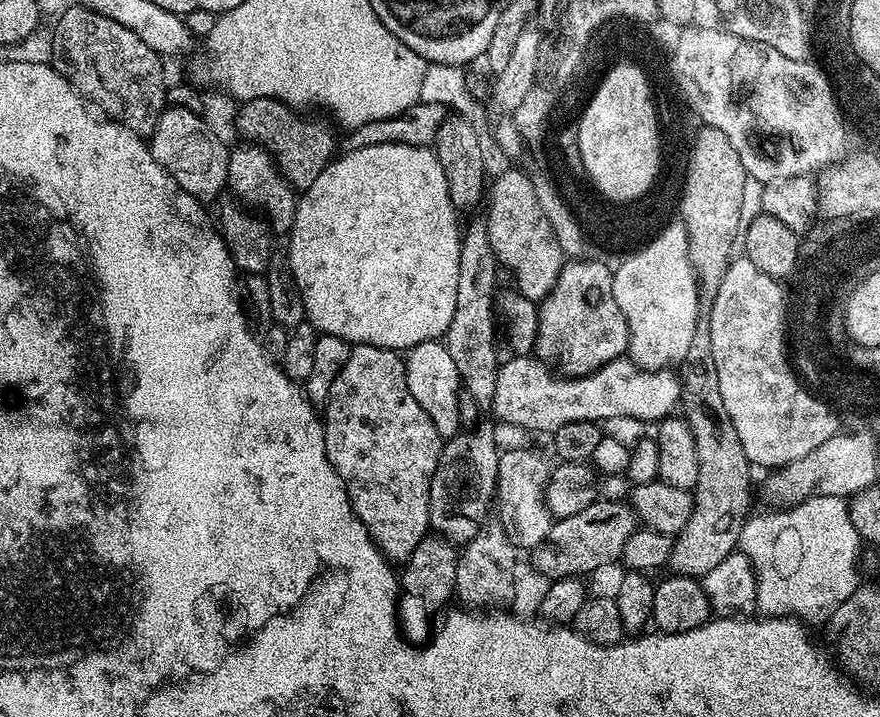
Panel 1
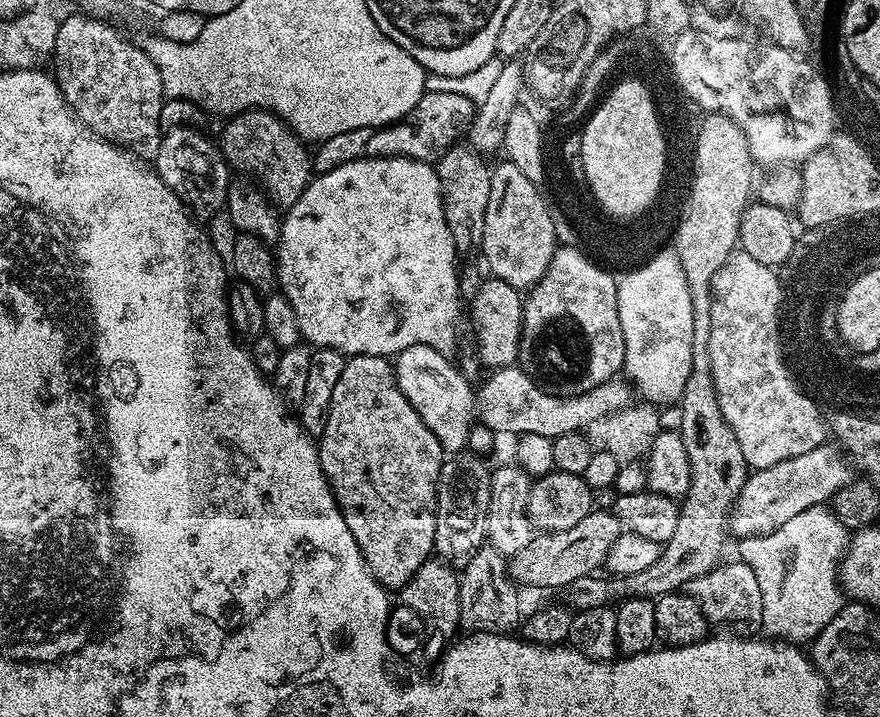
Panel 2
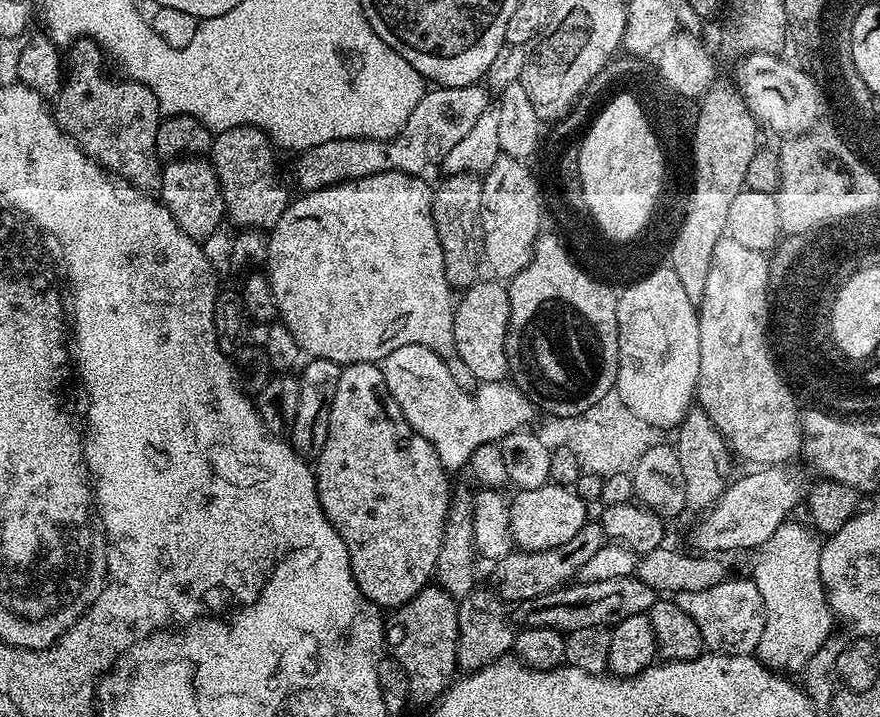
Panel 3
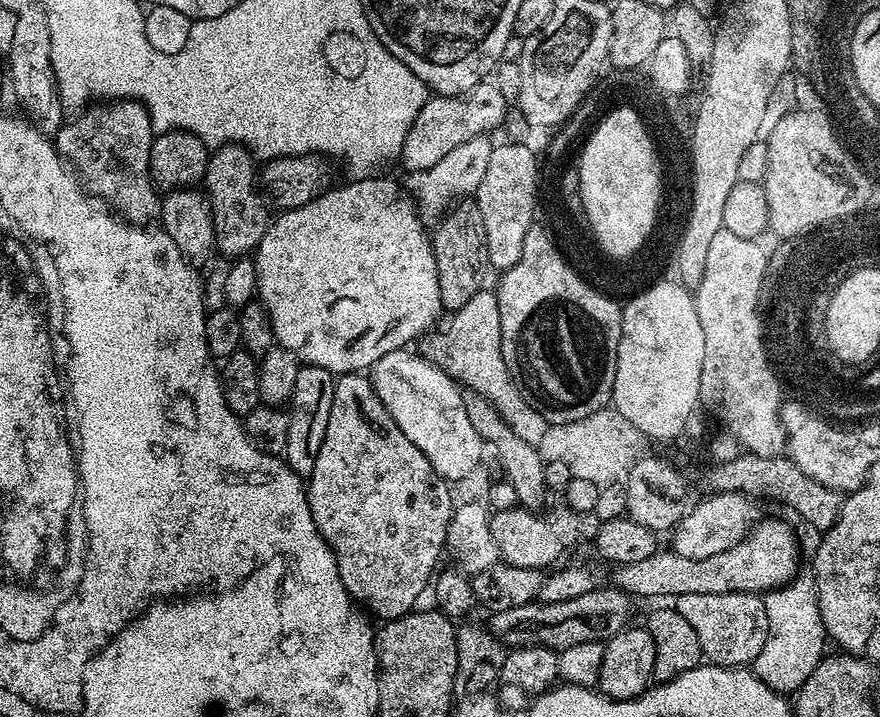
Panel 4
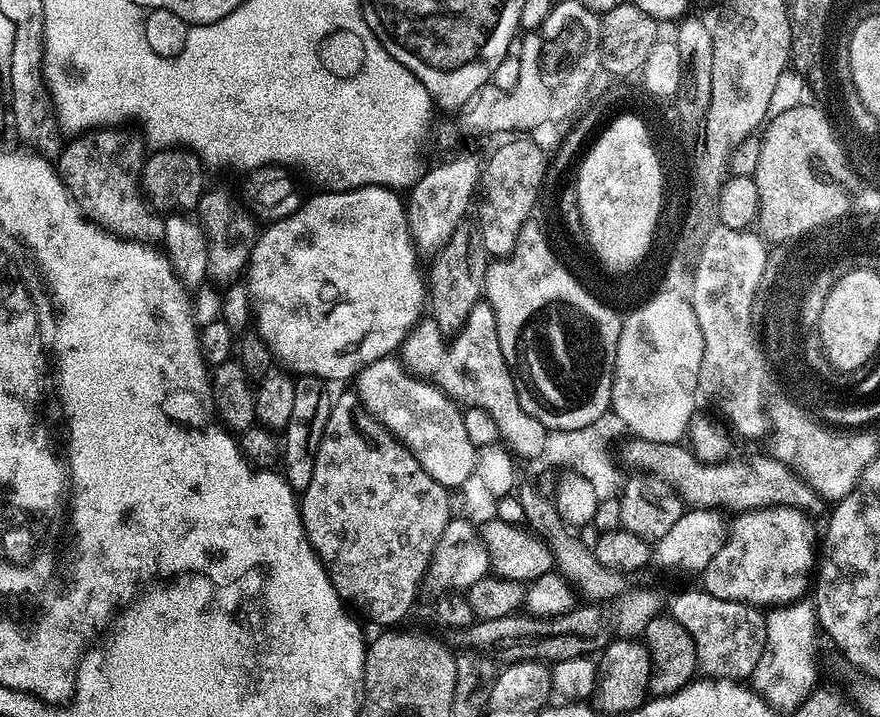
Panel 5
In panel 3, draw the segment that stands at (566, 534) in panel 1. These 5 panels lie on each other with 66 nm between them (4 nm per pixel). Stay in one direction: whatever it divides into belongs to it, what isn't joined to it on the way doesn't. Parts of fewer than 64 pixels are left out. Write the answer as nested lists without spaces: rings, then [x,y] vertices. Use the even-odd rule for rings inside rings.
[[[589,522],[582,526],[582,530],[578,530],[578,534],[574,534],[574,538],[570,538],[570,542],[562,546],[554,546],[550,550],[541,552],[523,550],[507,552],[504,557],[491,565],[491,587],[505,602],[511,602],[511,600],[523,602],[539,596],[549,596],[569,582],[575,581],[580,575],[582,566],[586,566],[588,559],[594,558],[594,554],[599,548],[604,547],[605,543],[606,537],[599,523]]]

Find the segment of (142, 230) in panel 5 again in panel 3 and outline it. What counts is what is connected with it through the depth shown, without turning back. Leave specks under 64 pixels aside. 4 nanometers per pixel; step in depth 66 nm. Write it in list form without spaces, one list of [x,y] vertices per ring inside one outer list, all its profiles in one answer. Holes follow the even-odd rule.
[[[87,38],[77,39],[67,49],[66,79],[54,100],[56,123],[105,172],[141,190],[159,189],[162,159],[155,142],[162,113],[158,98],[142,82],[107,76],[104,60],[105,53]]]

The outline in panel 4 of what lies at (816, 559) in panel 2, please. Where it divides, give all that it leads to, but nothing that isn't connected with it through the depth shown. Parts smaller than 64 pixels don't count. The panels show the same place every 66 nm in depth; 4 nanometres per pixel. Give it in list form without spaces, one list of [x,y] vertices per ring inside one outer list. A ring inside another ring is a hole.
[[[797,575],[792,583],[773,588],[764,596],[764,605],[770,618],[770,630],[766,634],[766,646],[762,646],[762,654],[758,654],[756,659],[755,674],[766,682],[768,688],[781,694],[795,694],[810,678],[810,674],[814,674],[826,652],[826,633],[811,575]]]

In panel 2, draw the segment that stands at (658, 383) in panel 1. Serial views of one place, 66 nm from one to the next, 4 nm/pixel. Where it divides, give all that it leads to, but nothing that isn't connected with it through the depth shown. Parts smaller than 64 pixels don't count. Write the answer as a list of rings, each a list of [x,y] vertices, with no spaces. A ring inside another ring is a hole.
[[[520,366],[498,368],[490,376],[492,377],[488,381],[483,381],[484,389],[480,392],[480,408],[484,411],[483,423],[496,434],[513,432],[513,437],[516,438],[531,432],[551,438],[567,432],[580,432],[587,429],[594,420],[602,419],[633,403],[633,389],[620,378],[608,380],[589,392],[569,396],[557,394],[544,386],[536,388],[537,381]]]

